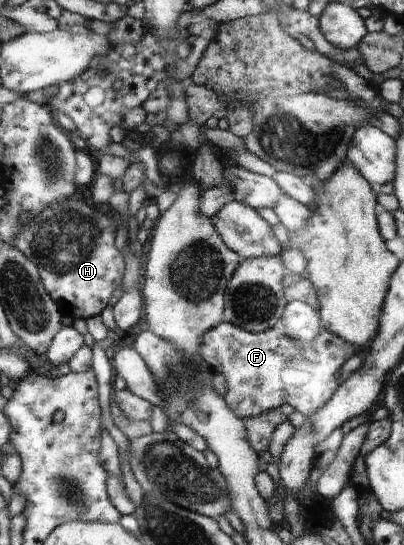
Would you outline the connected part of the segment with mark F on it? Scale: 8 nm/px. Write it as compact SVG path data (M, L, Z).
M224 322L216 329L209 330L202 338L199 350L201 358L211 366L212 371L223 374L225 378L225 402L236 412L240 418L259 417L263 413L279 409L284 404L291 405L295 411L304 417L315 414L323 409L339 389L341 382L341 368L358 350L349 342L345 342L341 336L328 332L321 327L319 336L313 340L313 348L299 350L293 340L289 340L279 328L272 328L263 333L251 333L242 330L233 323Z

